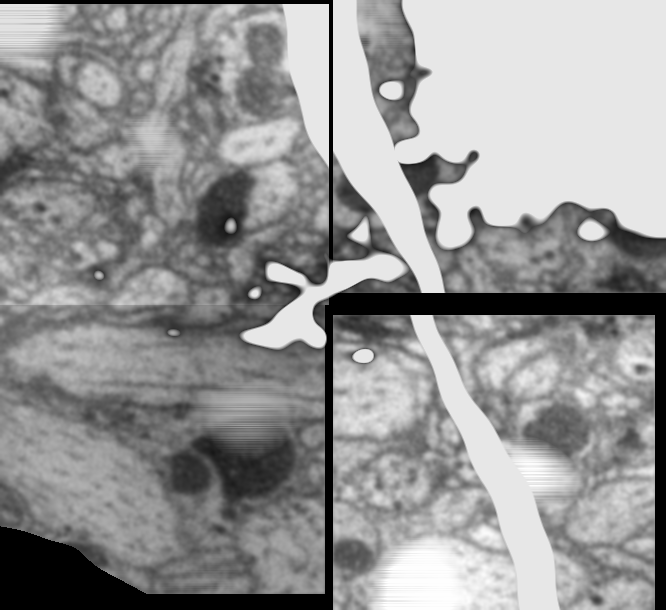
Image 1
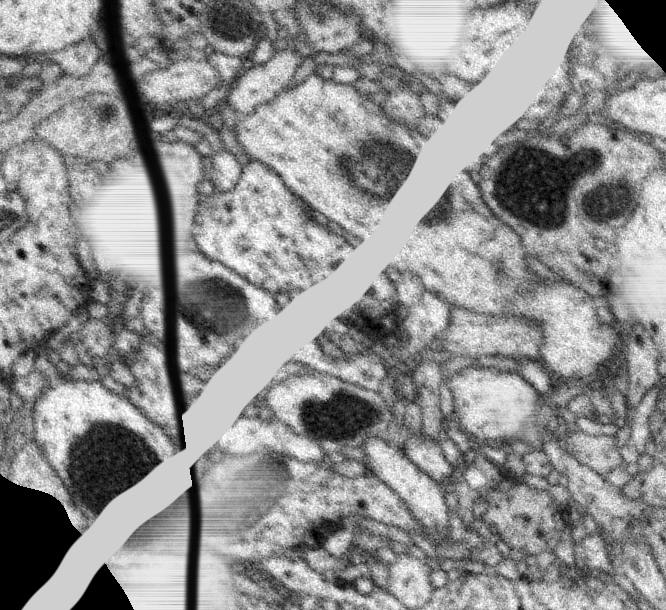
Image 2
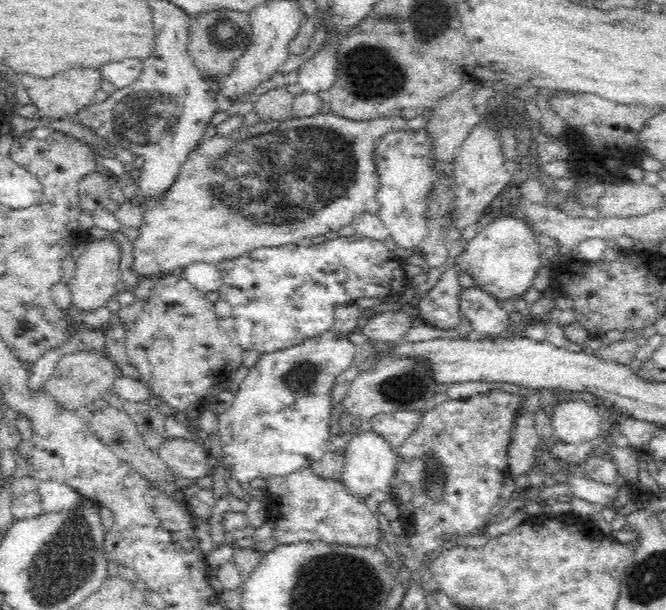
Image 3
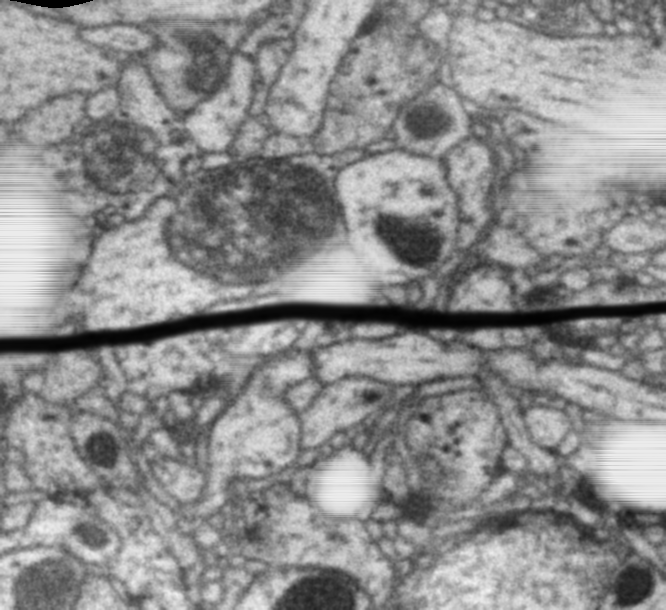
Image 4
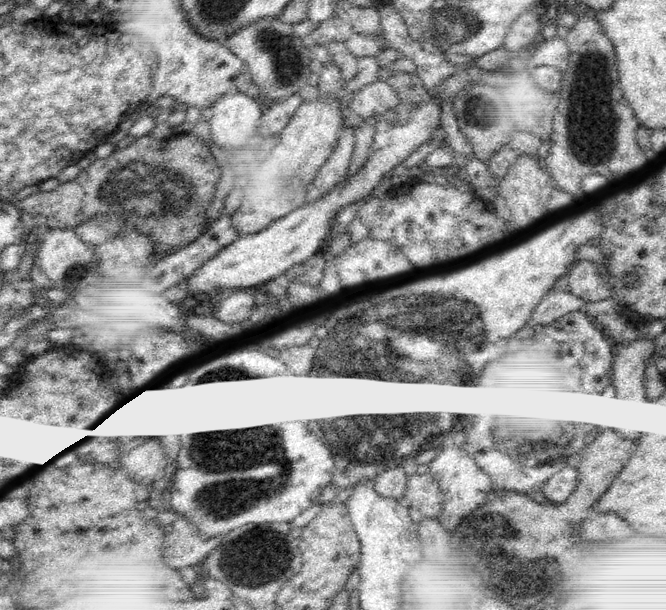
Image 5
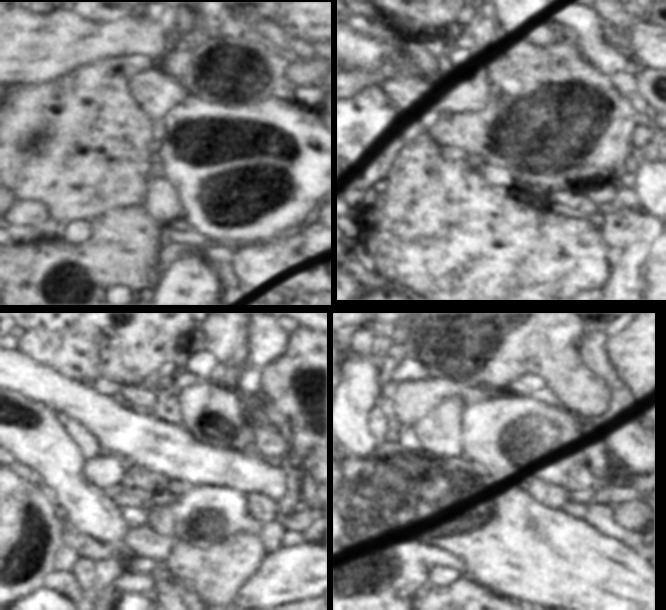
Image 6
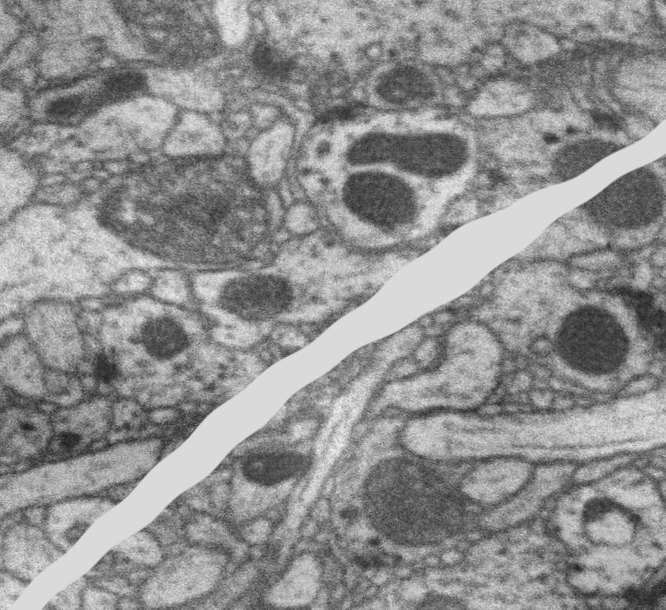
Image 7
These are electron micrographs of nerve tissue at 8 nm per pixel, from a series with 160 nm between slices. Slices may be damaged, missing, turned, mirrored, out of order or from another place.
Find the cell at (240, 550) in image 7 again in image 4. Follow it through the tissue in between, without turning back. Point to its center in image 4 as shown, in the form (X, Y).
(184, 485)

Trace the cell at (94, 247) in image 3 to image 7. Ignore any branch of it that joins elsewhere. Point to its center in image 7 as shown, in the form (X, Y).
(17, 366)

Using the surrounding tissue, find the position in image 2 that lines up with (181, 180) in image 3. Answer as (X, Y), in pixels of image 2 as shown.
(292, 82)

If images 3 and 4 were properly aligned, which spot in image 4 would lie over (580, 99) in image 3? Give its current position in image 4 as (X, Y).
(555, 131)

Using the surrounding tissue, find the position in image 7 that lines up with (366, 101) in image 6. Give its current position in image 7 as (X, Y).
(629, 469)

